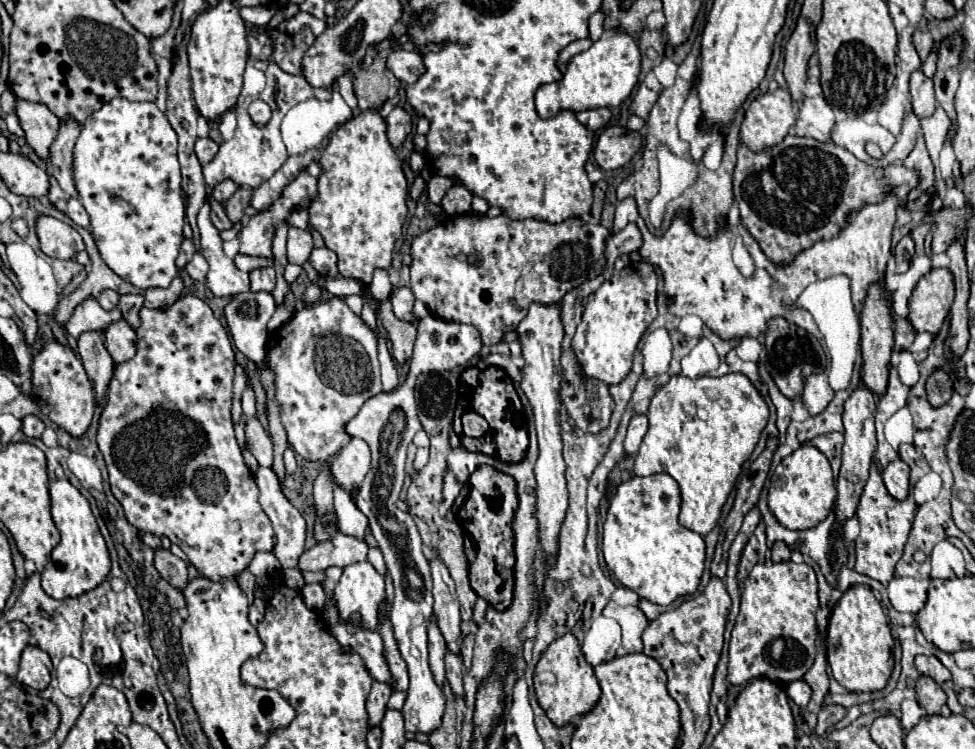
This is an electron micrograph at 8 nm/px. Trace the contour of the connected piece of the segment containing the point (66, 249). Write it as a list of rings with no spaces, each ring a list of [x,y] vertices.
[[[51,216],[37,218],[37,236],[39,236],[41,250],[51,258],[69,260],[69,258],[75,258],[77,252],[85,250],[85,244],[79,232]]]

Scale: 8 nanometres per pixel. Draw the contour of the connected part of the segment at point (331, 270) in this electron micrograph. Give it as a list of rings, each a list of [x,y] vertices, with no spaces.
[[[315,248],[311,252],[309,262],[313,264],[313,268],[325,276],[325,278],[339,278],[339,270],[337,270],[337,256],[335,252],[331,252],[329,248]]]

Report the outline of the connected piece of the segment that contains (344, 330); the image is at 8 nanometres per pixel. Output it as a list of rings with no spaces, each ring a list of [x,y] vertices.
[[[337,296],[297,310],[289,322],[271,332],[267,342],[265,366],[275,376],[275,400],[281,410],[281,424],[287,430],[289,446],[307,462],[323,464],[329,458],[337,456],[337,452],[349,444],[351,436],[347,434],[345,424],[357,416],[357,412],[369,398],[377,396],[383,390],[377,356],[377,332],[369,328],[359,314],[351,312],[345,300]]]

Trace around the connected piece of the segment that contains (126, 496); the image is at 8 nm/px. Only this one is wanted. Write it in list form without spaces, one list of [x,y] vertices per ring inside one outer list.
[[[181,296],[173,306],[161,308],[161,310],[151,310],[151,308],[141,308],[141,326],[137,330],[137,354],[115,366],[113,380],[109,384],[107,392],[107,404],[101,412],[101,422],[99,422],[99,432],[97,432],[97,446],[105,458],[107,470],[109,470],[109,484],[113,496],[119,500],[119,504],[125,508],[125,516],[131,526],[137,530],[143,530],[145,534],[157,534],[157,536],[167,536],[173,544],[177,544],[189,558],[189,562],[197,568],[199,576],[221,582],[225,578],[237,580],[241,572],[251,564],[253,556],[259,550],[271,552],[275,548],[275,532],[271,526],[269,516],[263,512],[259,504],[259,488],[255,484],[253,474],[249,472],[247,464],[243,462],[243,454],[237,446],[235,434],[233,434],[233,422],[231,422],[231,402],[233,402],[233,378],[235,378],[235,352],[231,348],[229,336],[221,322],[213,316],[211,308],[197,296]]]

